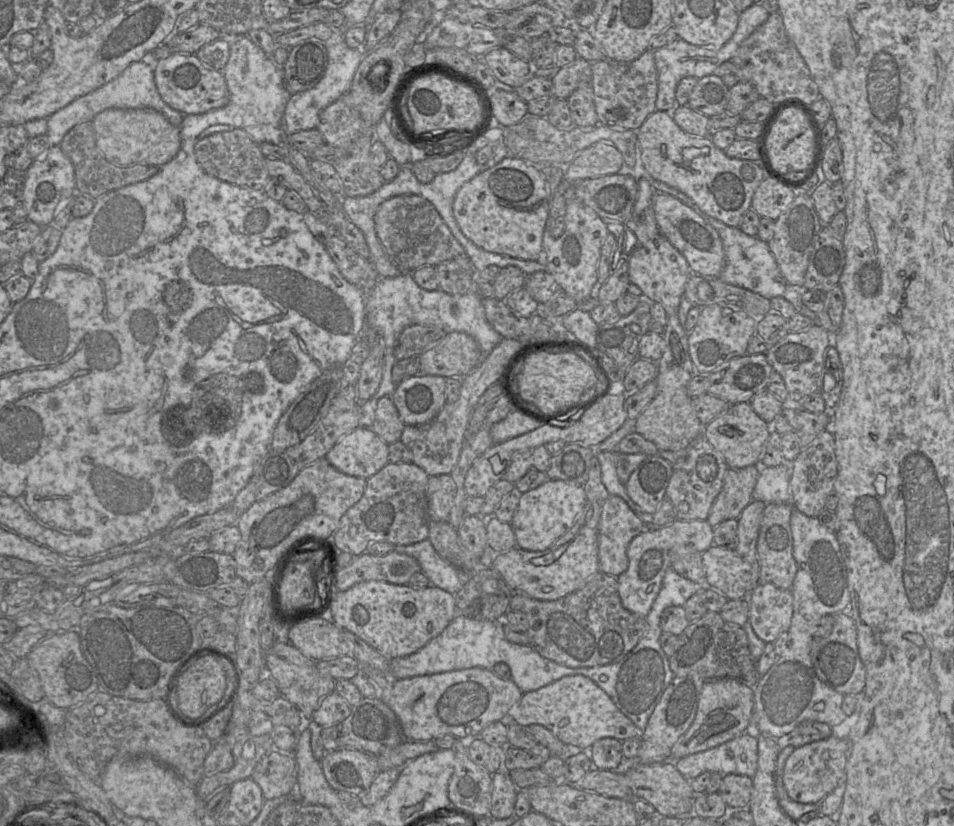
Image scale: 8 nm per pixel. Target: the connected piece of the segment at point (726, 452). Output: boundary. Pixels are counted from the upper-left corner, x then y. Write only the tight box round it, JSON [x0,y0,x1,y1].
[702,402,771,468]

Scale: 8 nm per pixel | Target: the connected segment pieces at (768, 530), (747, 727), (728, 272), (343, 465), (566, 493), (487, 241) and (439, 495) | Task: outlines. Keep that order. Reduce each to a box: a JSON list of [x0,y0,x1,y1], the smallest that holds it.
[[757,504,797,589],[669,678,753,761],[651,179,818,324],[325,426,389,479],[511,479,587,551],[453,156,550,265],[426,474,455,522]]

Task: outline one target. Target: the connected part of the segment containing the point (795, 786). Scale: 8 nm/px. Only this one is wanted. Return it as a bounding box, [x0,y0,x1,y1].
[783,737,852,803]

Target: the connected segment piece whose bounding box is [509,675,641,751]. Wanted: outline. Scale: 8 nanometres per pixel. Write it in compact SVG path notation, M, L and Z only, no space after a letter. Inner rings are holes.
M582 675L566 676L523 694L510 710L509 719L522 727L542 725L564 744L583 751L588 751L602 738L615 738L622 742L641 735L638 727L615 706L610 697L595 682Z

